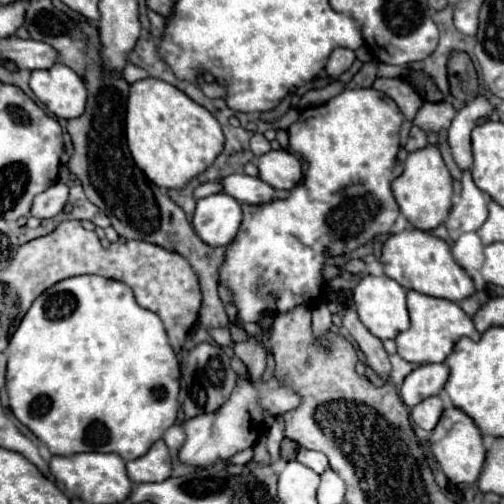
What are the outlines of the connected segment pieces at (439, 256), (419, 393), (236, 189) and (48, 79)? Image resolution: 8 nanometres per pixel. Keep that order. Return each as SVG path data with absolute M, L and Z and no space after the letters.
M419 229L391 235L383 245L381 263L383 263L385 275L401 283L405 289L413 289L431 297L449 299L455 303L475 293L473 279L469 279L467 271L453 259L453 253L449 251L449 243Z
M427 363L413 369L401 387L401 399L407 407L415 407L423 399L431 395L439 395L445 381L449 377L449 369L443 363Z
M245 173L227 175L225 179L221 179L221 183L223 191L233 199L237 199L239 203L259 205L259 203L269 203L275 197L275 189L271 185L263 183L257 177L249 177Z
M55 63L45 71L33 71L29 87L35 97L61 119L75 119L85 111L85 85L81 77L63 63Z

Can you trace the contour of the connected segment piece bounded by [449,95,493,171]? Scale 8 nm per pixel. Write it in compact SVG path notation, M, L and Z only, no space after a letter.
M485 95L473 97L471 103L461 107L449 127L449 145L453 151L455 163L465 171L473 165L473 153L471 153L471 131L477 127L479 121L487 119L489 113L493 111L493 105Z

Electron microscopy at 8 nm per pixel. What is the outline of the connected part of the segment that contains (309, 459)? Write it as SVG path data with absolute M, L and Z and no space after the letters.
M299 449L297 453L297 461L311 467L315 473L323 473L325 469L329 469L329 461L323 453L319 451L311 451L311 449Z

